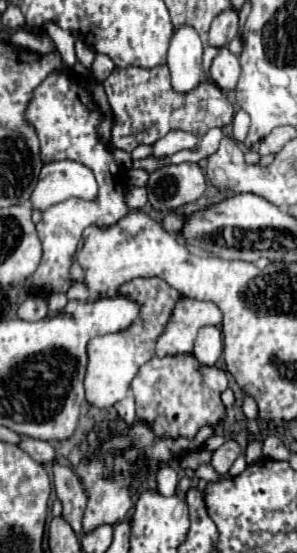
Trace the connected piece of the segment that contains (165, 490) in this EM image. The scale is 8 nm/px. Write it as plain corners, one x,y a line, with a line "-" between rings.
161,466
161,468
157,470
157,492
159,492
161,496
171,496
171,494
175,494
177,482
179,482
179,478
177,478
177,472
175,472
173,468

